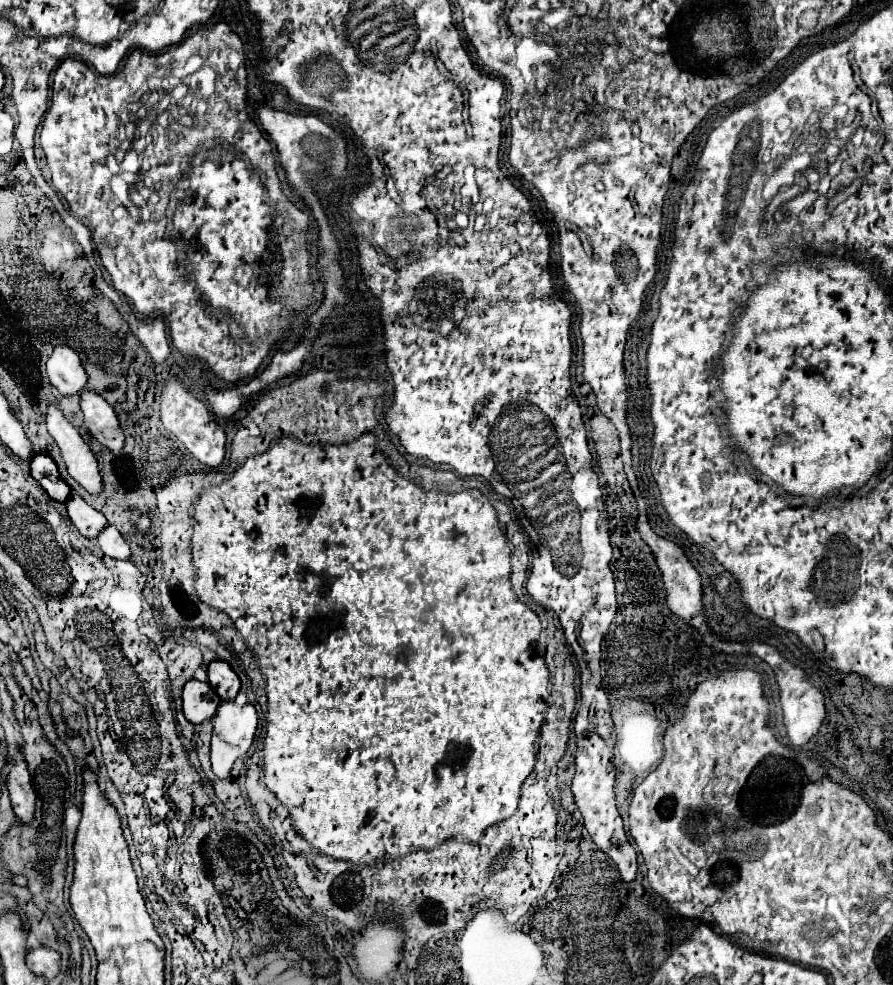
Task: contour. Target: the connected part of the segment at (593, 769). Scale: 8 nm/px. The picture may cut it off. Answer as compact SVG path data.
M594 674L592 676L594 680L588 680L588 684L584 684L582 692L580 692L580 710L576 714L576 726L574 726L574 732L576 732L576 774L574 774L574 780L572 780L572 794L574 794L574 800L576 800L576 806L578 810L582 812L582 818L584 818L584 826L586 830L590 832L594 844L606 852L620 876L622 876L622 882L624 884L630 884L636 880L636 850L632 848L632 844L628 842L628 836L624 832L624 822L622 822L622 816L618 814L618 808L616 808L616 796L614 796L614 764L612 764L612 748L616 744L616 730L614 730L614 722L612 722L612 716L610 716L610 702L608 702L608 694L606 690L600 686L600 676Z

